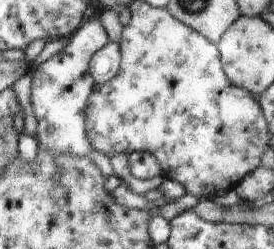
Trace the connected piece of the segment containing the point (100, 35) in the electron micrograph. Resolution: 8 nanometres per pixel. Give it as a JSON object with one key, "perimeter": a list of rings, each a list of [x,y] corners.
{"perimeter":[[[100,19],[86,20],[85,26],[69,38],[63,50],[40,64],[34,75],[30,96],[33,114],[38,120],[35,136],[38,146],[55,154],[71,154],[75,158],[91,156],[106,178],[114,175],[111,158],[95,151],[89,140],[85,119],[88,118],[89,96],[95,86],[89,63],[93,53],[99,52],[108,42],[107,32]]]}

